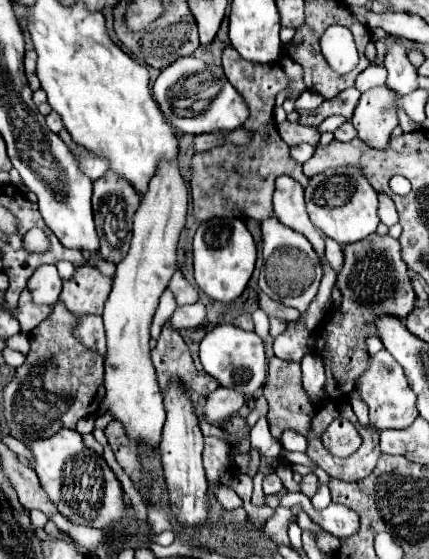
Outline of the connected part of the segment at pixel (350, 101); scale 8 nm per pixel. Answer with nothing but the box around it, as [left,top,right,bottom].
[300,87,360,125]

